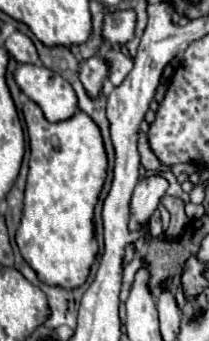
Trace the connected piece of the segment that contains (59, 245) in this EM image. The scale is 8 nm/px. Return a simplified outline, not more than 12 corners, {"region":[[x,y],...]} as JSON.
{"region":[[82,111],[22,113],[30,173],[16,243],[74,289],[98,253],[108,167]]}

